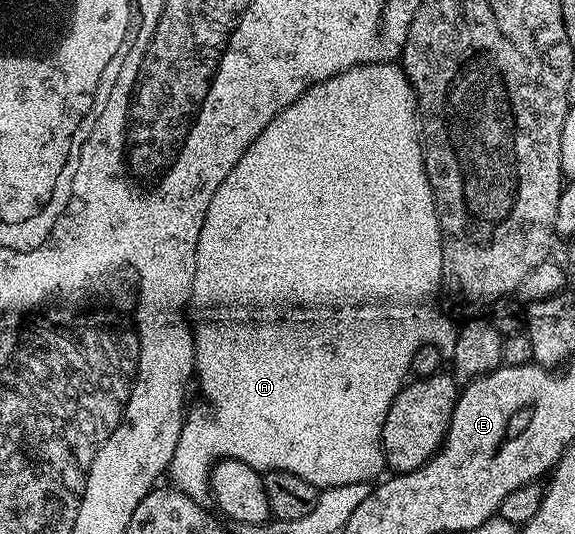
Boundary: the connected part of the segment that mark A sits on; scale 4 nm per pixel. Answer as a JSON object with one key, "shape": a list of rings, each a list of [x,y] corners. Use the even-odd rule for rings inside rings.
{"shape":[[[396,62],[364,63],[315,84],[295,102],[287,105],[287,109],[280,111],[267,125],[267,129],[255,137],[247,153],[239,157],[239,165],[235,165],[235,169],[227,173],[223,185],[215,189],[215,197],[211,197],[211,205],[207,205],[207,217],[199,233],[199,244],[201,279],[233,279],[233,275],[241,275],[241,279],[245,279],[245,275],[285,275],[285,279],[293,279],[293,283],[297,283],[297,295],[329,295],[329,299],[325,299],[325,303],[313,303],[313,307],[277,307],[277,311],[261,307],[257,299],[253,299],[253,311],[249,311],[249,307],[237,307],[237,311],[221,311],[221,307],[197,307],[197,319],[201,319],[201,327],[191,327],[195,383],[201,386],[209,408],[197,407],[194,411],[192,408],[187,415],[188,422],[209,423],[209,447],[217,451],[216,458],[221,461],[242,463],[262,473],[293,473],[318,489],[356,483],[372,484],[380,480],[381,470],[384,472],[387,467],[385,450],[381,447],[383,425],[409,375],[411,357],[415,357],[420,347],[427,346],[434,347],[442,356],[452,356],[458,333],[455,323],[453,327],[452,321],[442,315],[437,307],[429,311],[429,307],[425,307],[425,299],[421,299],[421,295],[429,295],[429,291],[442,290],[443,249],[437,206],[425,172],[417,98],[405,70]],[[333,295],[353,295],[353,299],[369,299],[369,303],[361,303],[361,307],[353,311],[353,303],[349,303],[349,299],[341,303],[341,299],[333,299]],[[389,295],[393,295],[393,299],[397,299],[397,295],[405,295],[409,303],[405,303],[405,307],[401,307],[401,303],[377,303],[377,299],[389,299]],[[373,311],[389,311],[389,315],[373,315]],[[321,371],[325,375],[365,375],[373,371],[373,379],[328,379],[321,375]]]}

